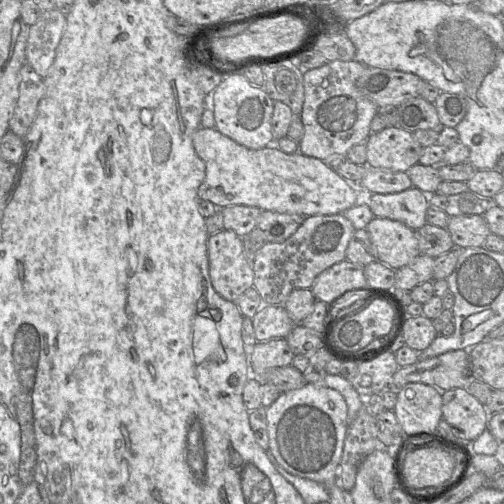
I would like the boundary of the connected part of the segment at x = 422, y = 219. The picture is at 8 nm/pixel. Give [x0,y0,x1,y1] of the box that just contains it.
[358,183,429,231]

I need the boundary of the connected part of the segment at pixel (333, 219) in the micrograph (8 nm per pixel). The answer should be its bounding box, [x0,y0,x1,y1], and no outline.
[252,213,355,305]

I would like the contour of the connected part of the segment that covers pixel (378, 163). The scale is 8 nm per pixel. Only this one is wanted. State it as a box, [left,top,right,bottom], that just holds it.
[366,127,423,172]

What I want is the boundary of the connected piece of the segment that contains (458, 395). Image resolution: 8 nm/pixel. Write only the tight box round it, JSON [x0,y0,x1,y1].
[442,388,489,447]

